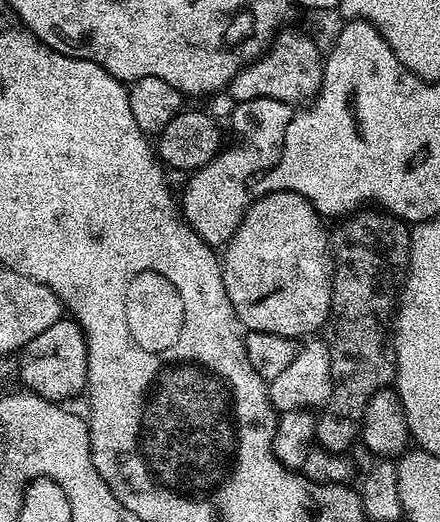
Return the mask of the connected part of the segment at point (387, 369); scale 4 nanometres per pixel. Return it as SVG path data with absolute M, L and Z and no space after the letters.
M358 210L346 215L337 229L331 232L331 267L333 270L333 293L329 318L325 321L323 339L331 354L333 393L324 405L317 421L316 443L330 452L345 454L358 439L361 419L369 397L392 385L397 378L397 345L391 339L395 313L409 266L410 225L384 210L365 212Z

